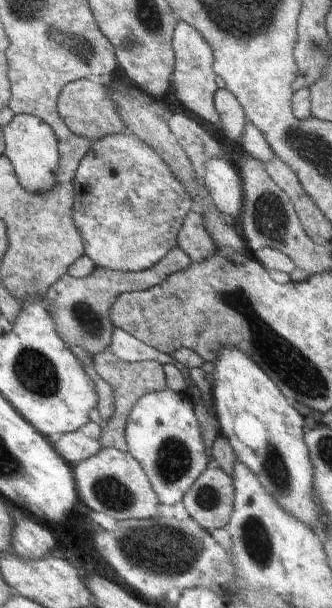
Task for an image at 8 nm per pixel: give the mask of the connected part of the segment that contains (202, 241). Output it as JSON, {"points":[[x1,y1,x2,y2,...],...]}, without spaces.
{"points":[[195,209,184,218,177,237,178,247,182,248,193,262,202,262,217,252,216,244,208,236,202,224,202,216]]}

